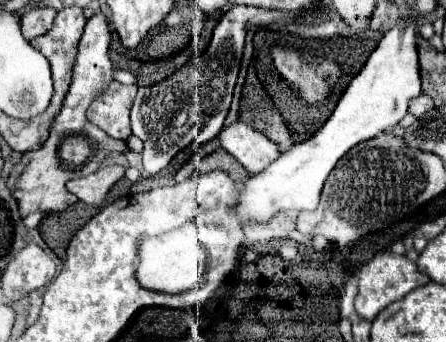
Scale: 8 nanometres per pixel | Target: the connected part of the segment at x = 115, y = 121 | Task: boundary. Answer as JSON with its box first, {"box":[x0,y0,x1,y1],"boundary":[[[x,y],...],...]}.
{"box":[88,82,138,140],"boundary":[[[112,82],[96,96],[96,100],[90,104],[88,120],[108,132],[112,138],[126,140],[130,130],[130,108],[134,102],[138,86],[124,86],[120,82]]]}

